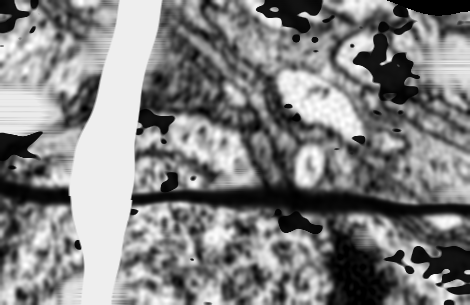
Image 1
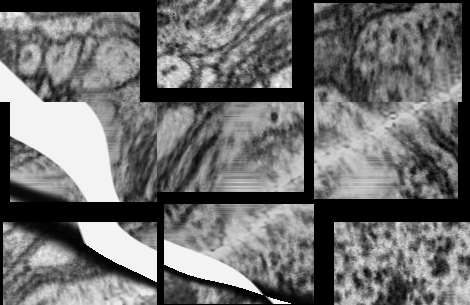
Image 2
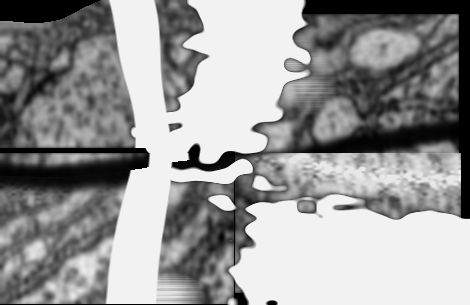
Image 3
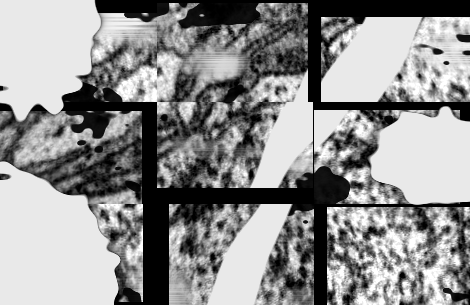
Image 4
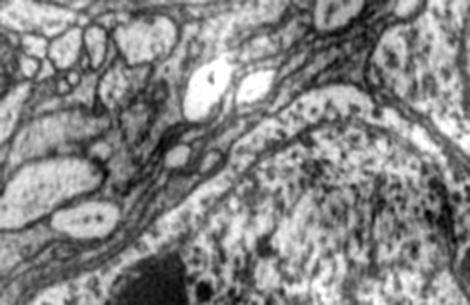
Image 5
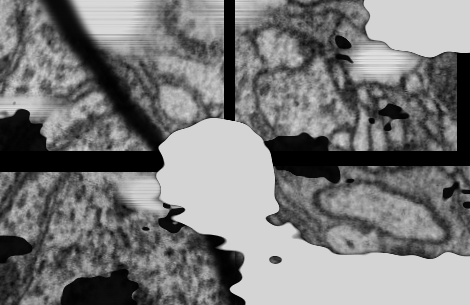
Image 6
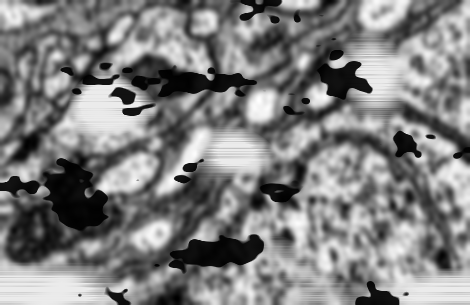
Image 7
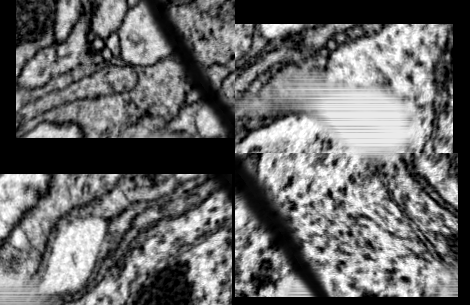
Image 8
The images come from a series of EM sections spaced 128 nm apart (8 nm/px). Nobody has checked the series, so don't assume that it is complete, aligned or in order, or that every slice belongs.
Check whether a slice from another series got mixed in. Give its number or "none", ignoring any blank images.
none

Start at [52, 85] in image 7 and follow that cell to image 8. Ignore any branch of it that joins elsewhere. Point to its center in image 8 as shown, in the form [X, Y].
[109, 16]

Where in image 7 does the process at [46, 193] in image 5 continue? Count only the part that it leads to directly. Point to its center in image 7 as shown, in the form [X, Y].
[132, 175]

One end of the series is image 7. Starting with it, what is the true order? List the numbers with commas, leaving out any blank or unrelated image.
7, 3, 6, 5, 2, 8, 1, 4

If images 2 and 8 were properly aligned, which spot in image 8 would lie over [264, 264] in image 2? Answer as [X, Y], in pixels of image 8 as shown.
[251, 241]

